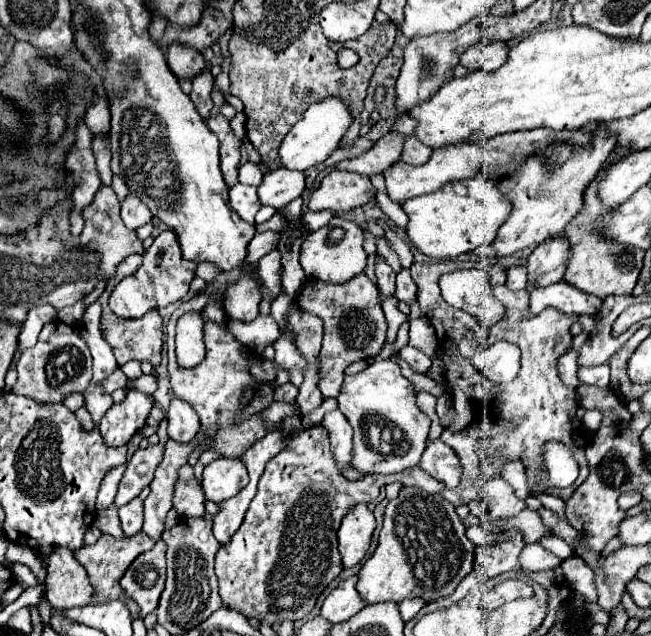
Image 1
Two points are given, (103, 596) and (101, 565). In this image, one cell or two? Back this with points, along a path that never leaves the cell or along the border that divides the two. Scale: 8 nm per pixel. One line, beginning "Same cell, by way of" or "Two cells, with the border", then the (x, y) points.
Same cell, by way of (97, 581)

